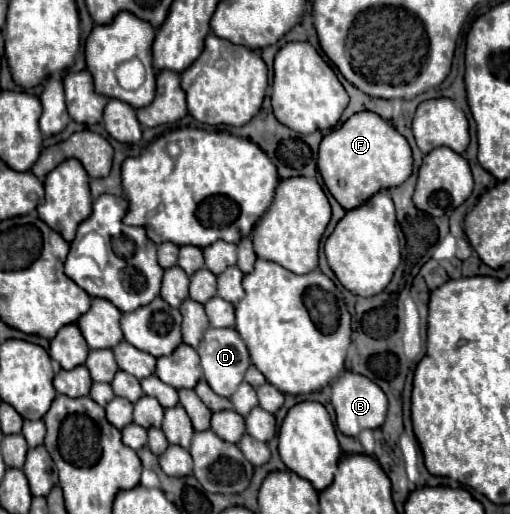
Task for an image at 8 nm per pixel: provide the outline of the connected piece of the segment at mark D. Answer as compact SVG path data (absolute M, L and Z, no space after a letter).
M208 328L204 332L204 338L198 346L198 354L200 354L200 364L204 370L204 378L210 384L210 388L220 394L230 398L238 384L244 380L244 372L250 366L250 356L248 356L248 348L244 344L244 340L240 338L240 334L234 328Z

